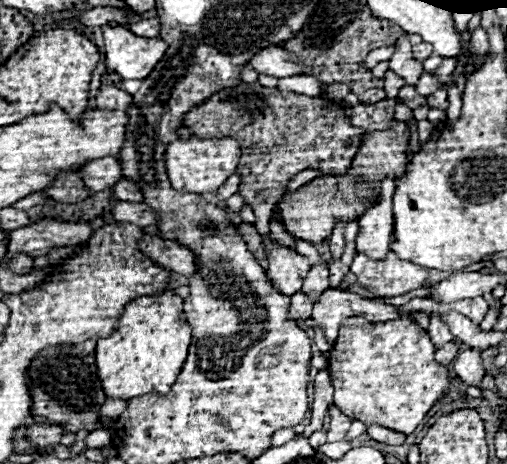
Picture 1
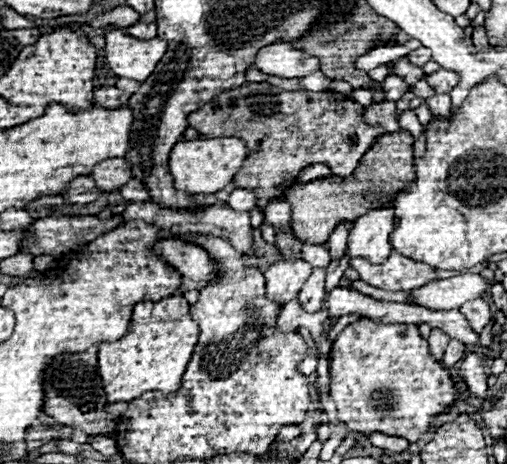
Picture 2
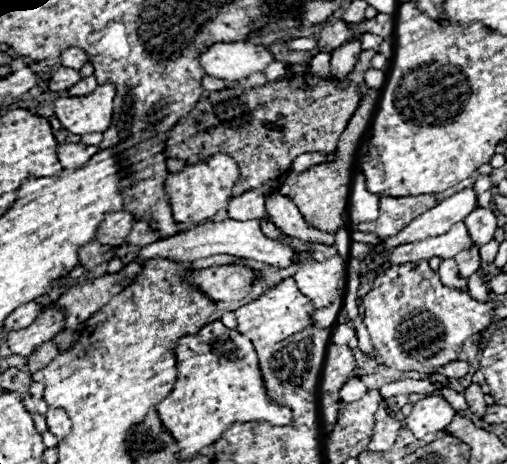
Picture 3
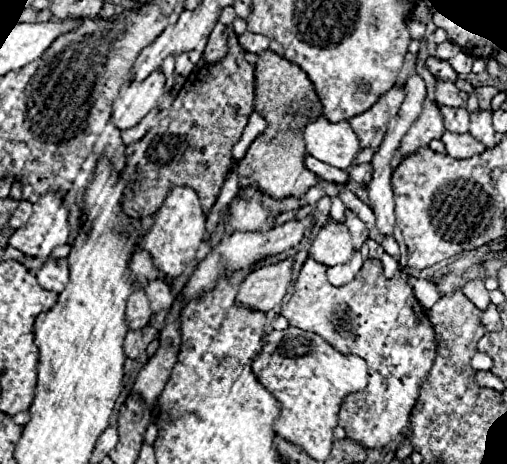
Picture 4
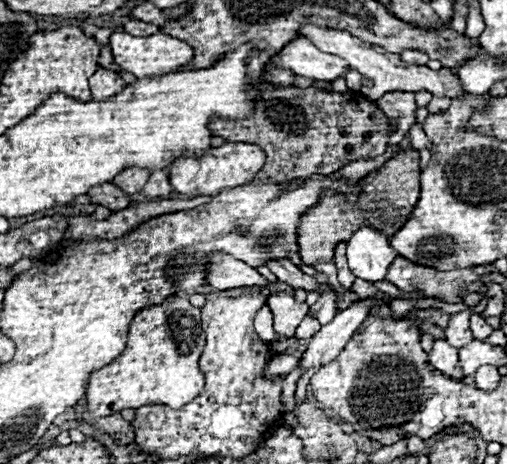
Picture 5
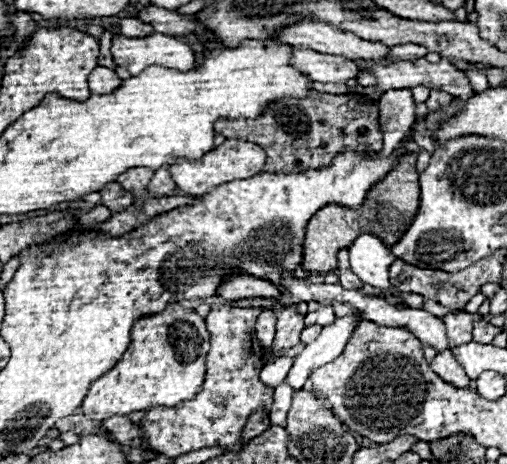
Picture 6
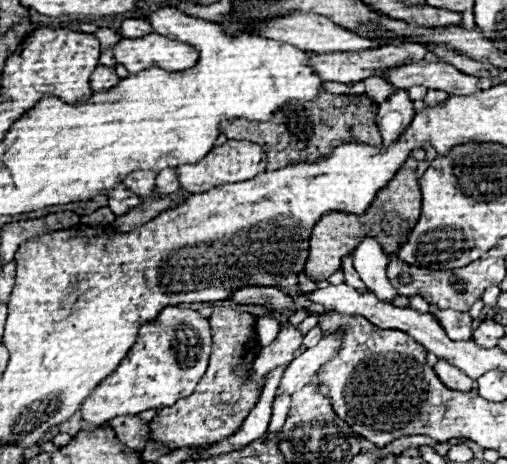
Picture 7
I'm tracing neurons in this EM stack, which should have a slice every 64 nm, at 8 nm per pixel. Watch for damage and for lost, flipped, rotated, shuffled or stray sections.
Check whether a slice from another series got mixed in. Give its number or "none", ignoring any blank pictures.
none

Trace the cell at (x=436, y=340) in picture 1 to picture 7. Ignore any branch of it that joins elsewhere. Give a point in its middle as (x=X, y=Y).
(x=451, y=377)

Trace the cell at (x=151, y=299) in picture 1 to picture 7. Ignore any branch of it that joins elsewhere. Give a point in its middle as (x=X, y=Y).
(x=171, y=355)

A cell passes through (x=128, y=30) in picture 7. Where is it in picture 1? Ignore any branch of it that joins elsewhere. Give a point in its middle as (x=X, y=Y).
(x=149, y=29)

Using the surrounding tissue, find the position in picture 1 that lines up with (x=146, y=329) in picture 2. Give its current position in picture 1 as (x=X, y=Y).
(x=142, y=329)

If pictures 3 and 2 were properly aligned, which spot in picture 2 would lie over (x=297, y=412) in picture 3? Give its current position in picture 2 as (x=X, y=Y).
(x=204, y=401)

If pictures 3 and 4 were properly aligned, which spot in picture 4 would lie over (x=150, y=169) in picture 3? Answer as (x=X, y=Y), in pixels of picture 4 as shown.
(x=124, y=247)

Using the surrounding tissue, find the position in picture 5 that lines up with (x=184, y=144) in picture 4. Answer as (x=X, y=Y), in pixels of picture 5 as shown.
(x=292, y=125)

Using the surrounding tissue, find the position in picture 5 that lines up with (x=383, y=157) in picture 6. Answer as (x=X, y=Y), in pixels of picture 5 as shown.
(x=385, y=159)

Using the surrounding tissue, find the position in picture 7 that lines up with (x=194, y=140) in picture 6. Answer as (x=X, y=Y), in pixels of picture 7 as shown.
(x=194, y=140)

